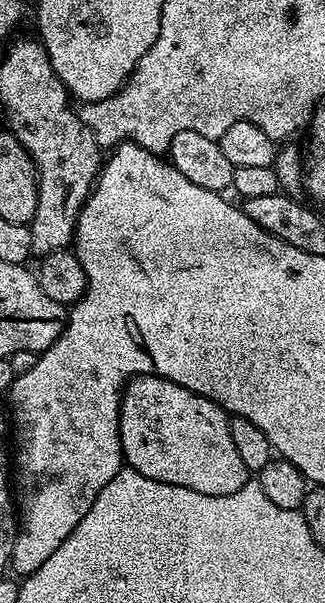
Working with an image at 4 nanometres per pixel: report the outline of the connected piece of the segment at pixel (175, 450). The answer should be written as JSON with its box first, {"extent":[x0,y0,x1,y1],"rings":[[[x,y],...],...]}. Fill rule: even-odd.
{"extent":[120,375,250,497],"rings":[[[137,375],[128,380],[120,397],[120,444],[124,463],[150,481],[194,489],[210,497],[238,493],[250,482],[250,472],[242,465],[242,456],[230,437],[230,416],[217,403],[157,375]]]}

